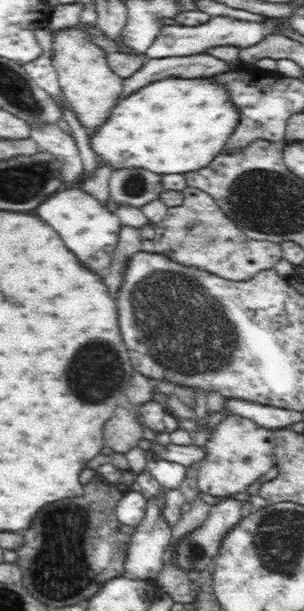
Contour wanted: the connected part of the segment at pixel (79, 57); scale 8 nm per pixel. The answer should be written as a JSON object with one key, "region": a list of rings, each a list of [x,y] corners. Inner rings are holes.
{"region":[[[74,26],[53,34],[53,51],[53,66],[68,105],[81,125],[96,131],[122,97],[123,78],[108,67],[107,52],[90,42],[80,27]]]}

